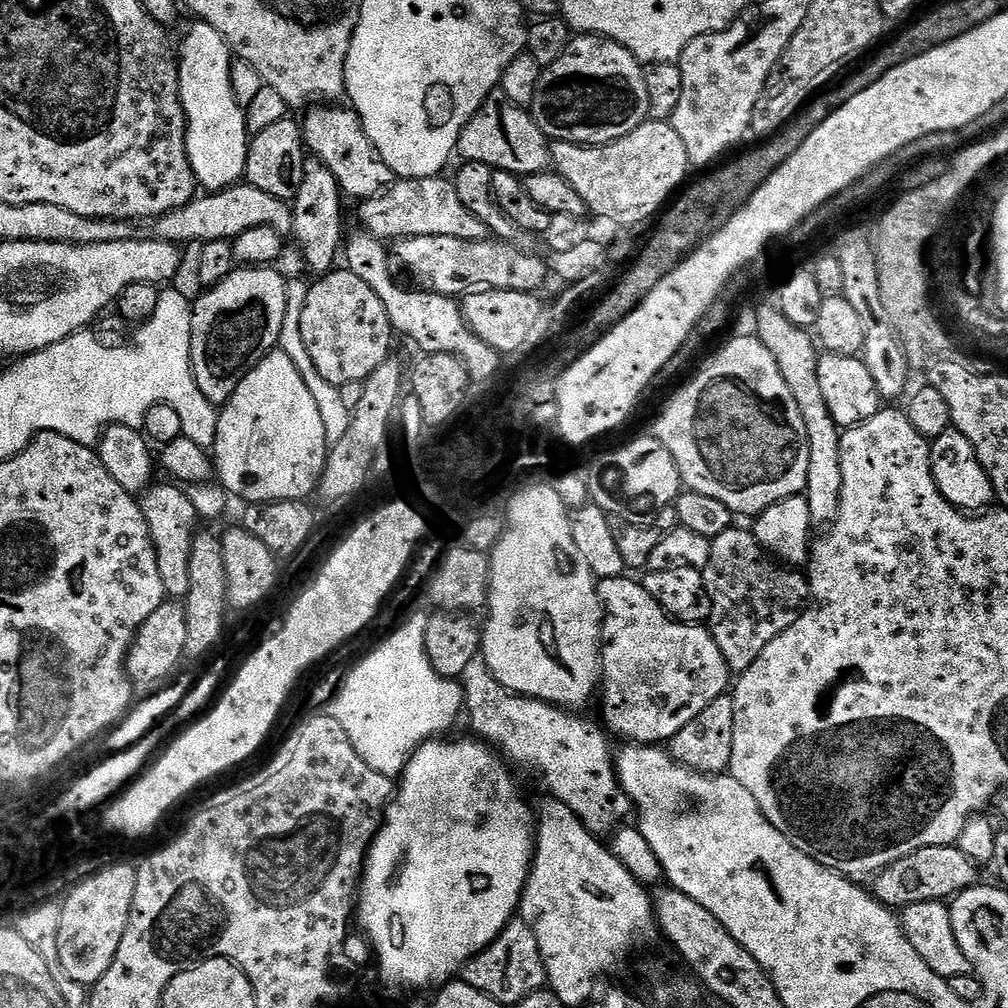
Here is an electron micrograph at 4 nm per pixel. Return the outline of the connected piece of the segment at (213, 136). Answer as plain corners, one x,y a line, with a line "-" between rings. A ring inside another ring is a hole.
196,22
193,25
193,28
185,34
180,48
178,44
180,101
186,118
186,150
197,185
205,193
220,192
223,188
232,187
244,176
250,137
244,121
244,108
238,103
232,90
232,69
234,67
232,49
222,38
222,34
214,30
214,26
203,22

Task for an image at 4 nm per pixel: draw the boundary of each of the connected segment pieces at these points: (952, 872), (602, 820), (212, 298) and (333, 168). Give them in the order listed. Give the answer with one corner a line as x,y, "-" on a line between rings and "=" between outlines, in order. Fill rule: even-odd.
956,844
930,846
917,852
898,858
890,866
876,873
870,884
872,897
880,904
893,910
903,910
918,902
951,901
967,888
977,887
976,880
982,872
981,865
976,864
=
482,654
475,656
463,670
460,685
464,691
466,718
468,716
475,731
473,733
481,741
496,749
509,763
538,772
551,791
549,792
551,797
562,801
583,822
588,832
595,836
609,835
625,821
623,819
628,814
631,815
632,803
620,786
620,779
615,769
614,752
611,752
606,740
607,735
602,728
600,730
594,723
578,717
581,715
559,708
555,704
530,699
528,696
520,696
509,691
494,678
=
240,266
230,273
226,278
222,278
222,282
218,282
214,287
204,290
199,298
195,300
192,306
192,373
198,382
198,390
202,390
202,394
206,394
206,398
212,404
223,406
234,394
234,390
238,390
238,382
242,382
242,378
246,378
250,374
250,370
254,370
254,366
258,366
258,362
262,362
262,358
266,358
268,353
273,351
280,343
280,335
282,334
282,322
286,315
286,290
288,289
288,280
279,272
276,266
=
312,106
303,113
304,147
330,174
334,174
343,195
357,200
377,196
395,183
396,175
376,152
355,111
348,106
336,107
340,106

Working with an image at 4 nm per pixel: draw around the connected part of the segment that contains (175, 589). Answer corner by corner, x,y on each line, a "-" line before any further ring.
156,482
145,488
139,497
140,509
148,523
152,545
158,558
158,574
162,574
165,593
172,598
184,598
187,597
190,586
188,563
192,538
198,532
198,517
193,497
188,497
183,487
172,482
167,483

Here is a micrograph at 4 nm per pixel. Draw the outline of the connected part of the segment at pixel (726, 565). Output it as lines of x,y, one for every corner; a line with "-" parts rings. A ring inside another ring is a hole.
733,526
711,542
710,562
702,569
712,603
706,627
714,642
718,642
718,650
722,650
729,673
739,674
778,634
798,622
812,599
812,588
803,571
793,570
773,558
758,542
755,531

